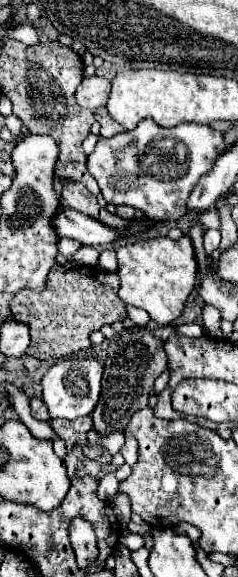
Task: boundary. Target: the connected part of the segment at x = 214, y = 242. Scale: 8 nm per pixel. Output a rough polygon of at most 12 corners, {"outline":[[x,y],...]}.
{"outline":[[206,229],[204,249],[208,255],[220,245],[220,231]]}

